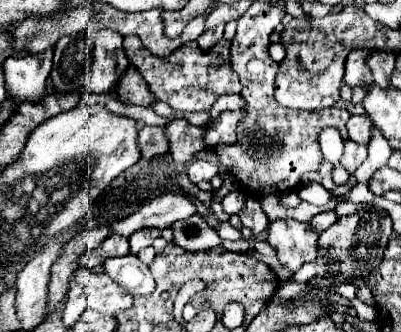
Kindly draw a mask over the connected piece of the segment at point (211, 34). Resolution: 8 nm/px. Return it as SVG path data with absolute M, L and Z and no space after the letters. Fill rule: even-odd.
M207 29L207 31L197 39L197 43L199 43L199 47L207 53L207 51L211 51L211 49L221 41L221 37L223 37L223 29Z

